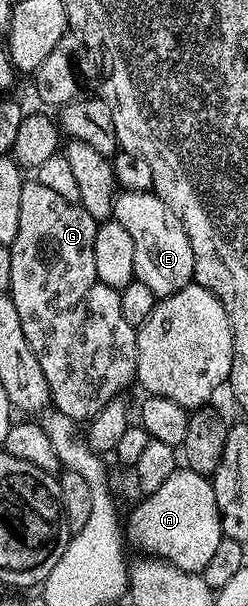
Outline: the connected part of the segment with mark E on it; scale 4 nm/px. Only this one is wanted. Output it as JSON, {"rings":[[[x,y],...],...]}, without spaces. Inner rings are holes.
{"rings":[[[152,190],[143,192],[118,191],[112,201],[112,219],[117,220],[127,230],[127,234],[131,234],[135,246],[136,279],[141,280],[143,286],[151,286],[151,290],[158,298],[175,294],[187,285],[194,283],[195,258],[191,250],[191,242],[183,230],[183,222],[173,213],[173,208],[167,206],[167,202],[163,202],[157,197],[156,192]]]}

